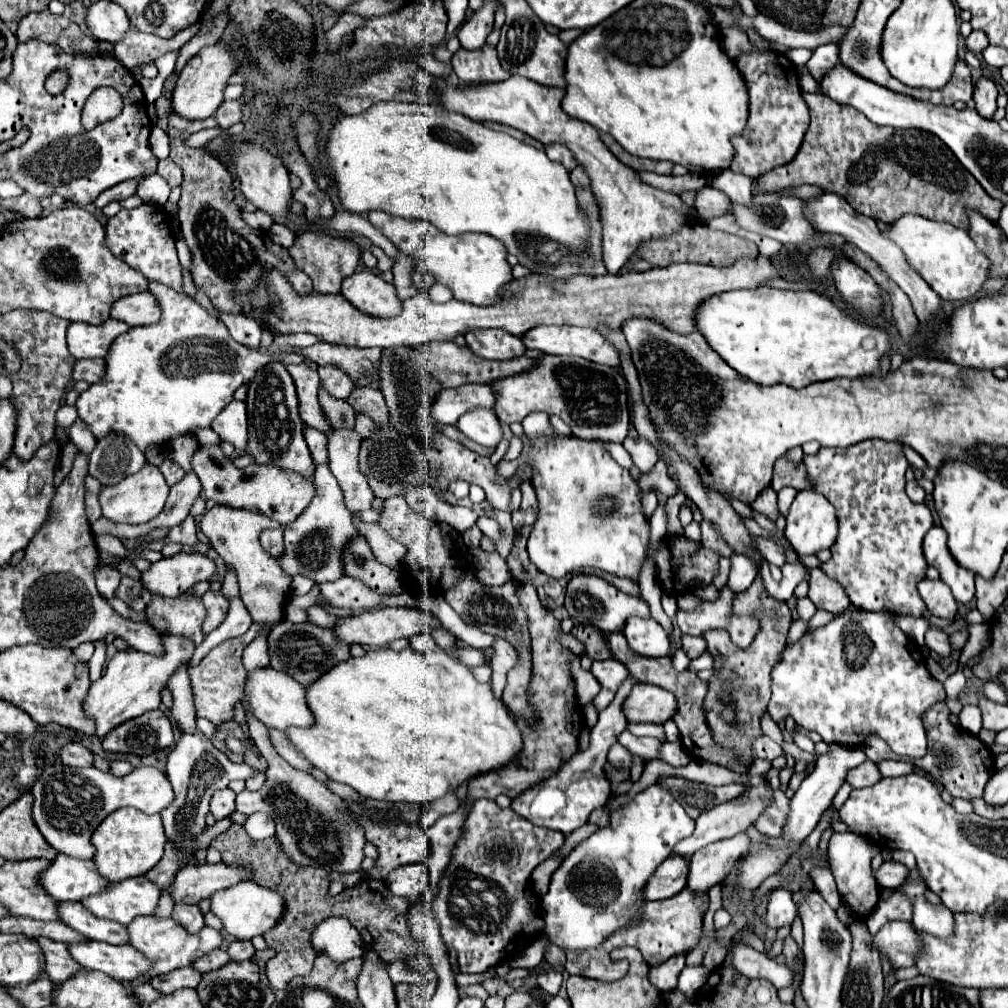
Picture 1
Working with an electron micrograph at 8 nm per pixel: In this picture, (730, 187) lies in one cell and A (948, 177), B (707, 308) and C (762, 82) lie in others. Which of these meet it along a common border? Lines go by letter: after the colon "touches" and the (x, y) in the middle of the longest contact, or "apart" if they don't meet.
A: touches (753, 186)
B: apart
C: touches (741, 172)

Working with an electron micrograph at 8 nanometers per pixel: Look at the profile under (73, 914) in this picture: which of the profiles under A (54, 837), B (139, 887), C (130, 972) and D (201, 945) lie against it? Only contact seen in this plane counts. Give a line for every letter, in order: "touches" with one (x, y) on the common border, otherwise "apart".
A: apart
B: touches (101, 917)
C: touches (108, 942)
D: touches (128, 934)

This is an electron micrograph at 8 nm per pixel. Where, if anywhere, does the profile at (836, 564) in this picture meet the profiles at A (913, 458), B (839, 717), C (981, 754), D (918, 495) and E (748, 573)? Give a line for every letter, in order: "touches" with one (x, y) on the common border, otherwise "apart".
A: touches (903, 454)
B: touches (875, 611)
C: apart
D: touches (910, 498)
E: apart

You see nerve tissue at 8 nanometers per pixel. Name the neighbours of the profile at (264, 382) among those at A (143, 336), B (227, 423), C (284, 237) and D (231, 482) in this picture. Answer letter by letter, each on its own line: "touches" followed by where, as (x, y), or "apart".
A: touches (261, 369)
B: touches (247, 426)
C: apart
D: touches (284, 469)

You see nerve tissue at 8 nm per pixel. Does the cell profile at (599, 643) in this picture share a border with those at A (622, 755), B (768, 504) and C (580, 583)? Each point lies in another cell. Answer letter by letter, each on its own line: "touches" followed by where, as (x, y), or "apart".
A: apart
B: apart
C: touches (593, 626)

